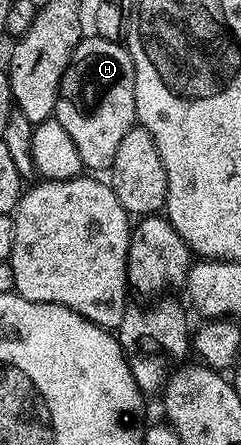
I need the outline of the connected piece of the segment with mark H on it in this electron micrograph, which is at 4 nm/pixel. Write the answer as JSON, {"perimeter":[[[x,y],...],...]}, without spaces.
{"perimeter":[[[96,34],[86,35],[77,43],[61,79],[55,118],[59,126],[71,134],[71,142],[75,142],[75,150],[79,150],[79,158],[86,169],[112,169],[119,142],[123,142],[127,130],[137,124],[135,70],[124,43],[104,40]]]}

